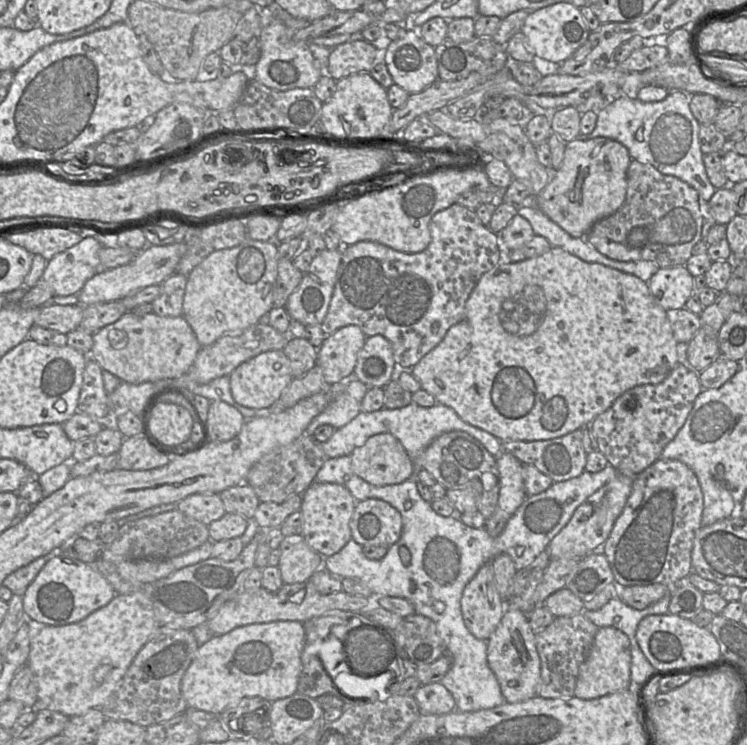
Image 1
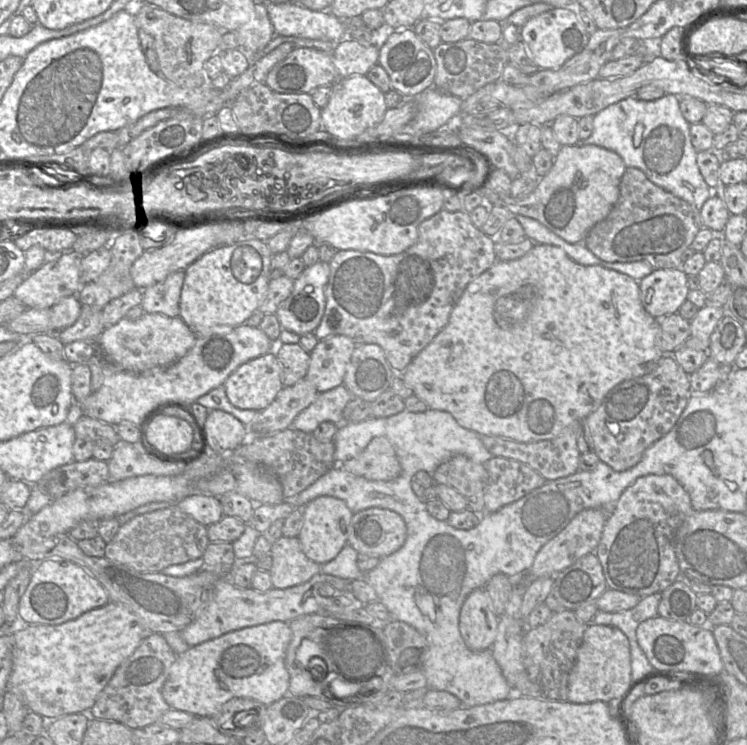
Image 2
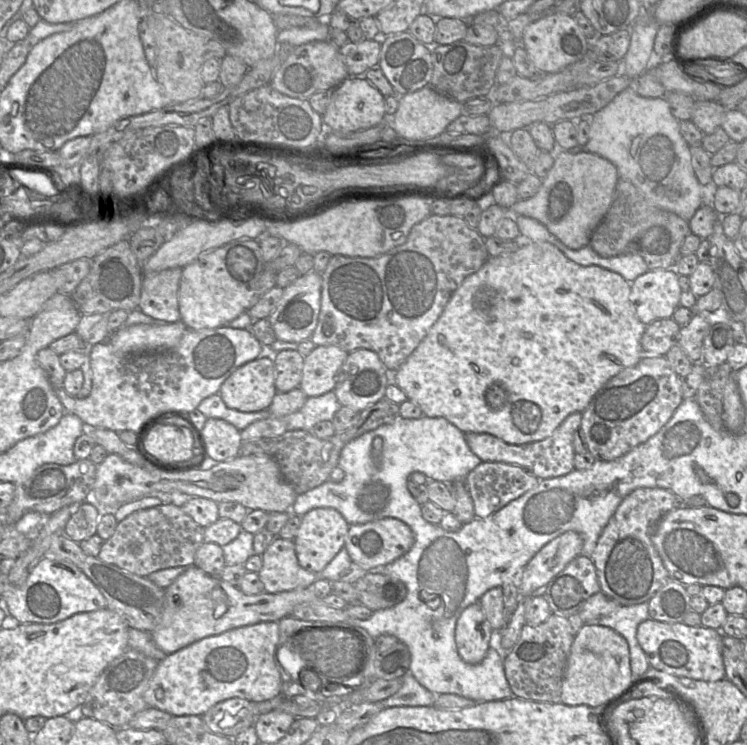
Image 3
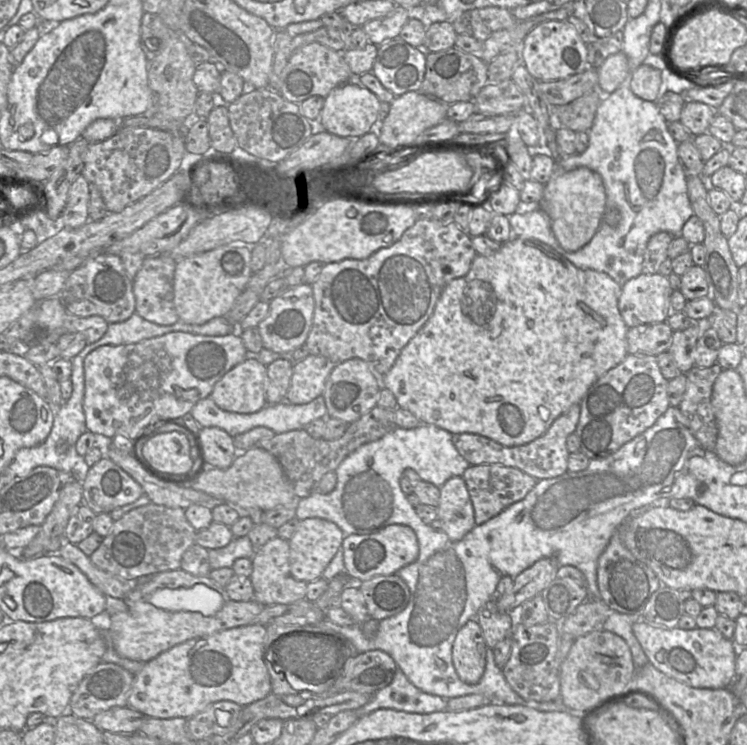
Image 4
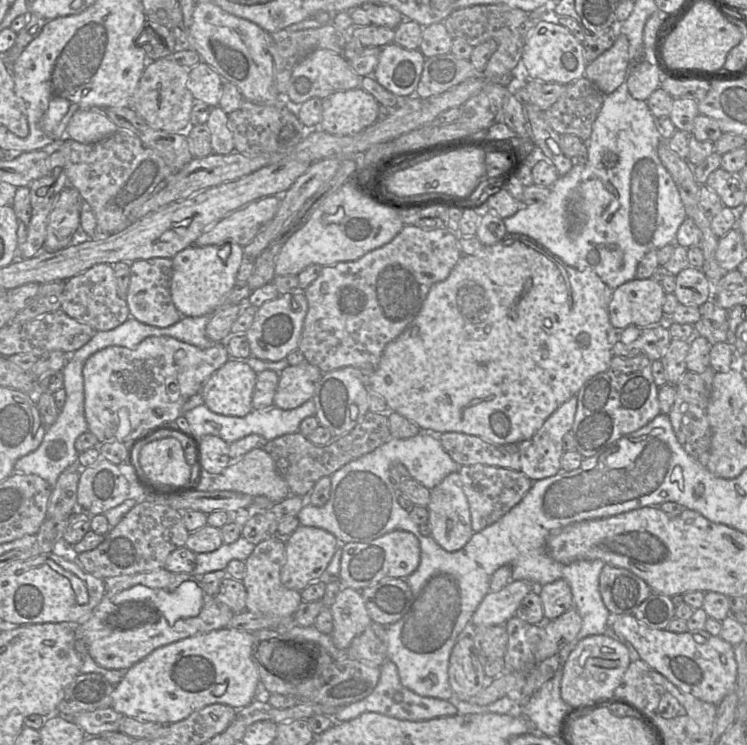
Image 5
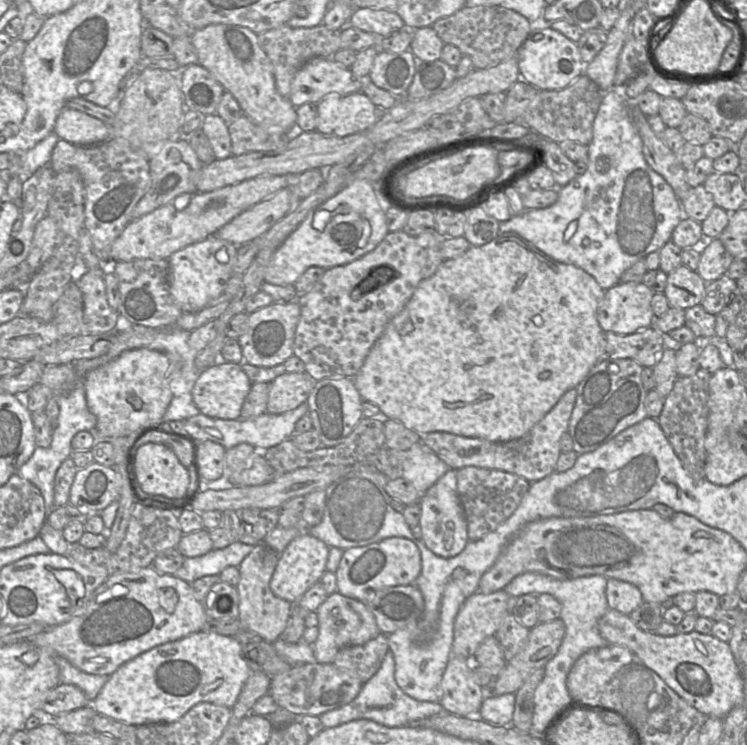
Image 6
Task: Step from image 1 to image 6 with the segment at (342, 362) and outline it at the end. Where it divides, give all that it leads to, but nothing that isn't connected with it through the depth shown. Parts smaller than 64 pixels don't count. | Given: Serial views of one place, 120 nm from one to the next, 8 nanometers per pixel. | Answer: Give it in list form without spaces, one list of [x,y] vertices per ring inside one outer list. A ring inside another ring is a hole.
[[[285,372],[277,376],[269,387],[266,411],[282,414],[307,401],[316,382],[307,372]]]

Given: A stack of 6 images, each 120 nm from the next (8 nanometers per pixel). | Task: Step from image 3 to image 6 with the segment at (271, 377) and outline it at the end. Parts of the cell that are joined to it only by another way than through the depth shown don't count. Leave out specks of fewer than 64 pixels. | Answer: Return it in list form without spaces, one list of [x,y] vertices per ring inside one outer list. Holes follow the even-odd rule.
[[[219,360],[199,372],[192,389],[192,398],[201,413],[212,418],[234,420],[240,418],[242,405],[252,383],[240,364]]]

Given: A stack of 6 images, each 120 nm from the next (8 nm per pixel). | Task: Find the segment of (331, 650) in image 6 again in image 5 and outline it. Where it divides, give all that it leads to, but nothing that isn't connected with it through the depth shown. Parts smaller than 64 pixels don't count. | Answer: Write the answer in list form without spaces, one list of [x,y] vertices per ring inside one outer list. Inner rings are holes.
[[[343,587],[330,610],[334,624],[330,635],[337,649],[347,649],[352,640],[373,622],[361,591],[352,588]]]

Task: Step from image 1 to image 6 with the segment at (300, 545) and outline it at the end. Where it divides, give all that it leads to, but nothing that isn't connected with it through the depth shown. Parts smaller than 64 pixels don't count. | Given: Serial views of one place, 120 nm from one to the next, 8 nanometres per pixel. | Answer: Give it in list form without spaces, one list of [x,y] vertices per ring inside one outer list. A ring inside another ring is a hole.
[[[263,543],[254,546],[239,566],[240,581],[237,585],[239,594],[239,616],[243,630],[255,632],[269,643],[274,643],[286,627],[290,610],[293,606],[287,600],[274,595],[270,581],[278,563],[280,554]]]

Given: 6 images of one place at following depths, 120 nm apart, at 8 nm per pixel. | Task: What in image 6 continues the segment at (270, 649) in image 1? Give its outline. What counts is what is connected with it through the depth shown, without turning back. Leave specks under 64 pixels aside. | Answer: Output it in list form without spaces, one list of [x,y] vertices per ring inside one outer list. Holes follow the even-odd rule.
[[[198,631],[156,646],[120,666],[91,705],[98,714],[129,725],[173,723],[201,702],[232,708],[251,673],[234,636]]]

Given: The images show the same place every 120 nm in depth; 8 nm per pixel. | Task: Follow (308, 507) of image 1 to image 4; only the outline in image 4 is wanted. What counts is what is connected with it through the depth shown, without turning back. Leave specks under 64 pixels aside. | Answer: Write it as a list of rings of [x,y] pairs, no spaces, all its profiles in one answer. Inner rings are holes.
[[[301,520],[295,533],[288,540],[292,577],[307,583],[319,579],[342,547],[344,538],[344,532],[329,520]]]

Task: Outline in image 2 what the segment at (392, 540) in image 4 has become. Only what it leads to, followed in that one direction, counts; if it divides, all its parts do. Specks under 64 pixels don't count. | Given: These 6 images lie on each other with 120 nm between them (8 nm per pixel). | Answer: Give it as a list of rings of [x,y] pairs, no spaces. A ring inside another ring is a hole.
[[[373,507],[353,515],[348,544],[359,554],[384,558],[399,550],[406,538],[407,527],[401,515]]]

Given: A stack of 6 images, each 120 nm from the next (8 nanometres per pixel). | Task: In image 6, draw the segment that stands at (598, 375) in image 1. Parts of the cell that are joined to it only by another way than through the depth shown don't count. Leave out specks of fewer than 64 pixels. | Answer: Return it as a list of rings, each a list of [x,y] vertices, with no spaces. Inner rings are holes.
[[[499,232],[498,236],[489,243],[482,246],[471,246],[465,253],[461,254],[460,256],[444,260],[438,266],[437,270],[432,276],[423,279],[418,284],[412,297],[407,302],[405,307],[400,313],[398,313],[394,318],[390,320],[381,336],[377,339],[377,341],[370,349],[363,366],[353,378],[355,387],[362,397],[363,401],[370,401],[380,408],[381,417],[383,417],[384,419],[393,419],[396,421],[400,421],[404,424],[405,427],[410,430],[416,431],[420,435],[442,431],[464,437],[476,437],[479,439],[487,440],[489,442],[507,442],[519,439],[526,435],[534,427],[534,425],[537,424],[556,405],[559,399],[568,390],[576,388],[581,380],[600,360],[606,360],[603,359],[603,341],[605,338],[605,332],[602,330],[597,320],[597,310],[604,299],[604,295],[605,291],[601,288],[598,282],[583,269],[569,264],[562,264],[554,260],[515,232]]]

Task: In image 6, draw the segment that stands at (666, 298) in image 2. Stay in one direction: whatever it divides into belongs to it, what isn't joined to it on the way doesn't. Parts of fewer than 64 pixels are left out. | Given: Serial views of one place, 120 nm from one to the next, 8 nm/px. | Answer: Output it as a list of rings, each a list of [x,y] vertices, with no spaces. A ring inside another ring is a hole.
[[[618,283],[605,291],[597,310],[597,320],[604,332],[633,334],[650,327],[655,316],[652,299],[655,292],[643,283]]]

